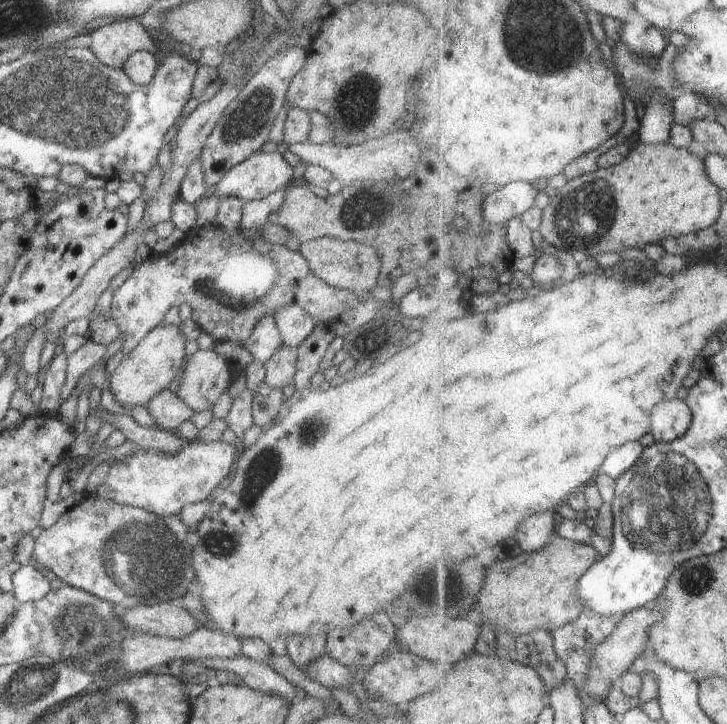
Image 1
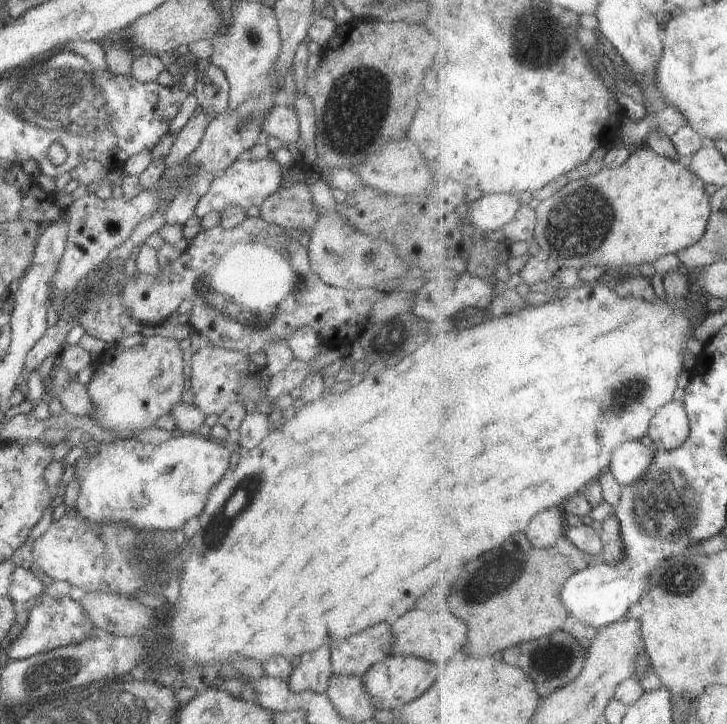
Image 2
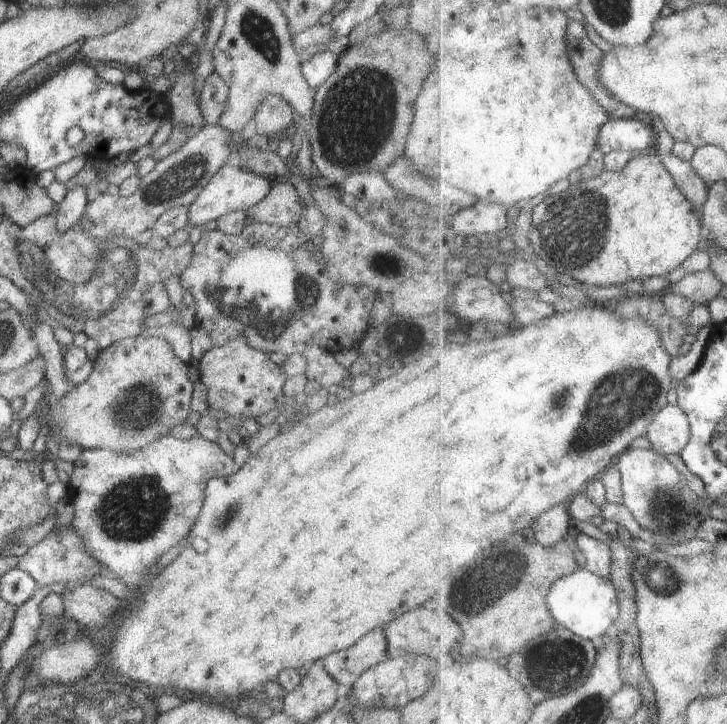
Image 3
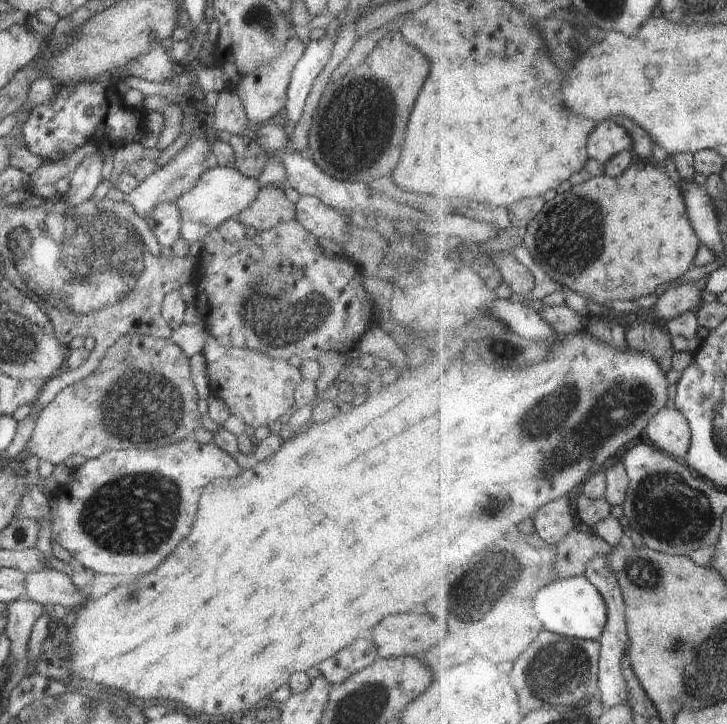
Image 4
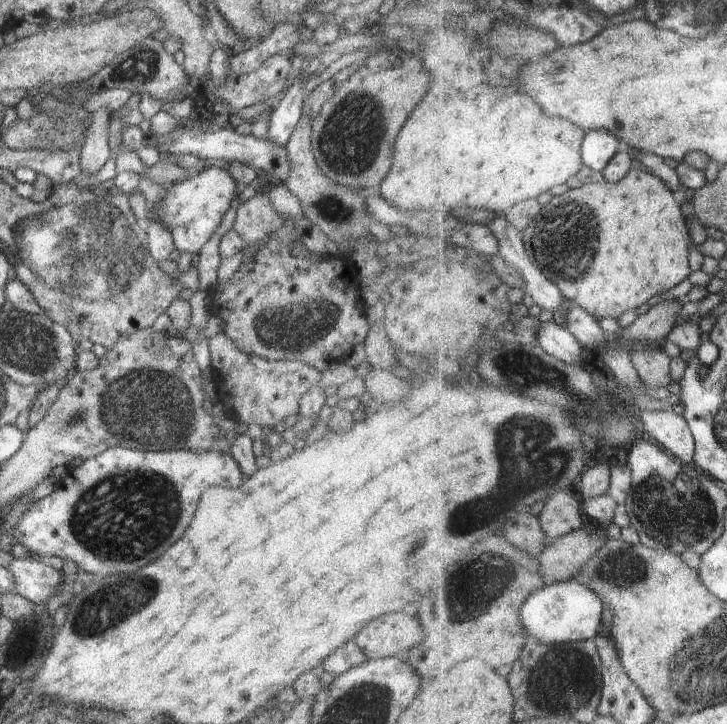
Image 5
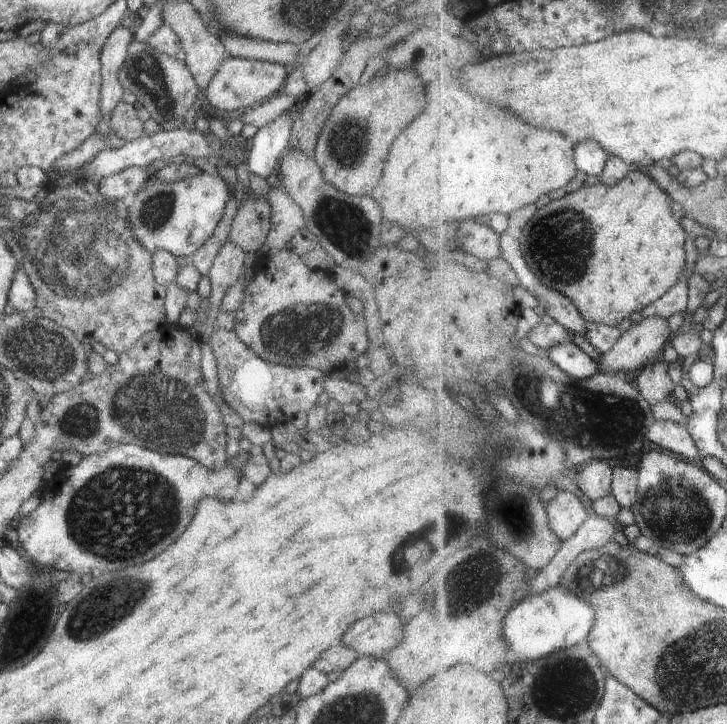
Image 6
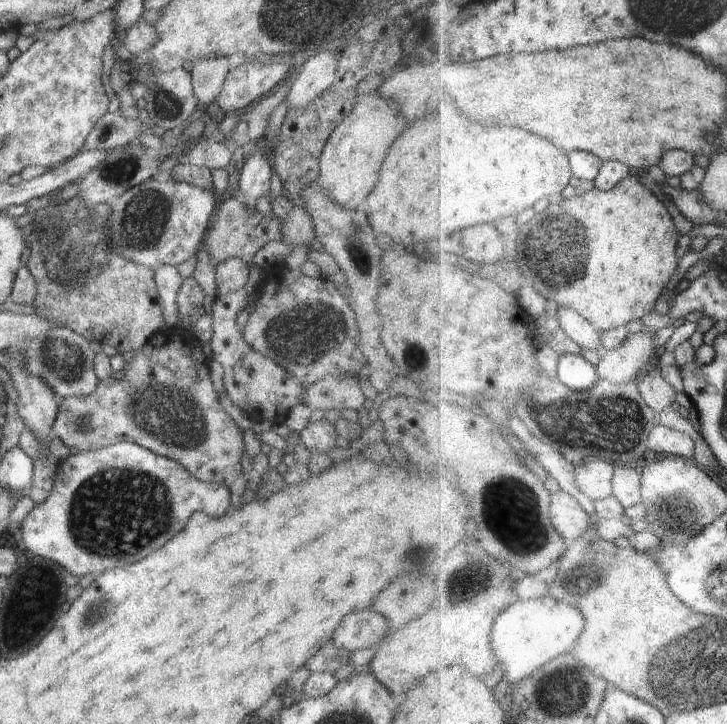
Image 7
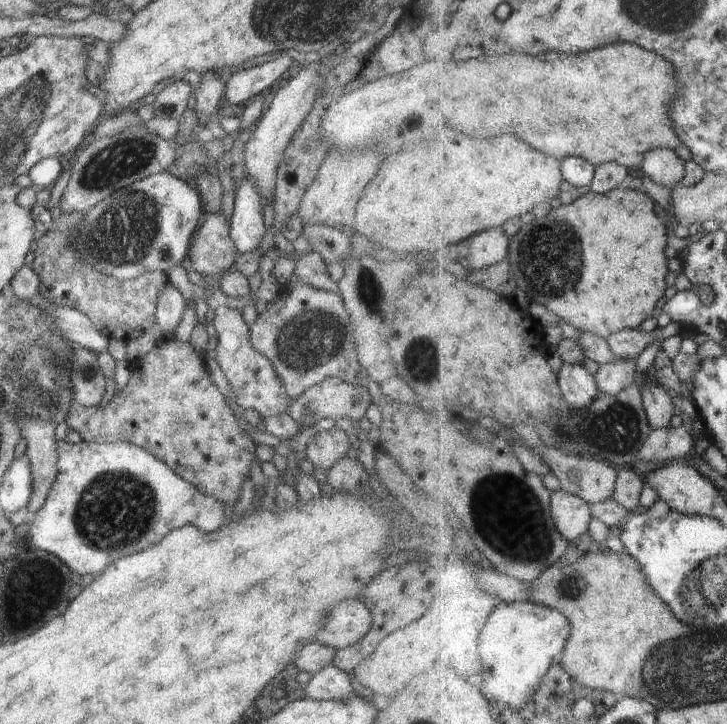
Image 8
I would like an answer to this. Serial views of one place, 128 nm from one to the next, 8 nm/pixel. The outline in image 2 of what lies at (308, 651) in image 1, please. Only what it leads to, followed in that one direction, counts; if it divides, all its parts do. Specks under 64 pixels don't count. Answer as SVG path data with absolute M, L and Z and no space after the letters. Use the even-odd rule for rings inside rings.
M321 646L317 650L300 655L300 662L291 671L287 686L292 693L309 691L326 694L332 673L329 648Z

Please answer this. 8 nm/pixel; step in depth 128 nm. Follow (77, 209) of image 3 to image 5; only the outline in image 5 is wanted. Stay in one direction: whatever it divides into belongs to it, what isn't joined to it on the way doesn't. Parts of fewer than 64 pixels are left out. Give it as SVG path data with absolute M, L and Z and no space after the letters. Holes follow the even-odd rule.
M104 109L92 114L94 121L88 128L88 137L83 142L79 154L79 163L84 174L96 174L113 156L108 146L109 125L113 113Z

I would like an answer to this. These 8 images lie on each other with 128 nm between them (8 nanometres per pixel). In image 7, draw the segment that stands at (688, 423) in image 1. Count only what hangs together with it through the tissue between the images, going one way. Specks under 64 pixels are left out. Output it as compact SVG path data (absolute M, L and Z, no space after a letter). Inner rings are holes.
M658 424L654 427L649 438L649 448L658 455L678 455L694 460L696 456L696 442L690 434Z

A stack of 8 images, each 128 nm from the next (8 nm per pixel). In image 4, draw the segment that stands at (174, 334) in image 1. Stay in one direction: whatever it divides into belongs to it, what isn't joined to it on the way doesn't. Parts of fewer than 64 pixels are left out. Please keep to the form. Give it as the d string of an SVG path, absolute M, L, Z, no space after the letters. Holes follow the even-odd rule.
M126 335L120 337L105 352L94 372L60 390L39 412L26 451L36 454L39 461L45 460L57 465L75 454L93 459L106 451L134 447L148 450L166 446L182 439L192 438L193 430L202 427L201 414L196 404L198 400L189 358L171 338Z

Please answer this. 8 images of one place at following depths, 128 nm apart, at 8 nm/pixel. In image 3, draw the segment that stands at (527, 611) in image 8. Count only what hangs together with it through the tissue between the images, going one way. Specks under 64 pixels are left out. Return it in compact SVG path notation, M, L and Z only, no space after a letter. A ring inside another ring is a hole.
M587 568L578 569L575 573L565 575L560 581L555 582L548 602L550 602L552 614L562 626L566 626L588 640L608 636L621 615L619 590L615 582L599 577Z

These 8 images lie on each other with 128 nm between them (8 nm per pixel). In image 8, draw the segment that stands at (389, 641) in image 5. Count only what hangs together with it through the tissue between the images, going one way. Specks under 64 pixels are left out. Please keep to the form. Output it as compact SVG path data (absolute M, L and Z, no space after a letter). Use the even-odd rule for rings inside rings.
M362 599L343 600L327 615L315 640L324 646L340 650L362 640L372 625L371 612Z

